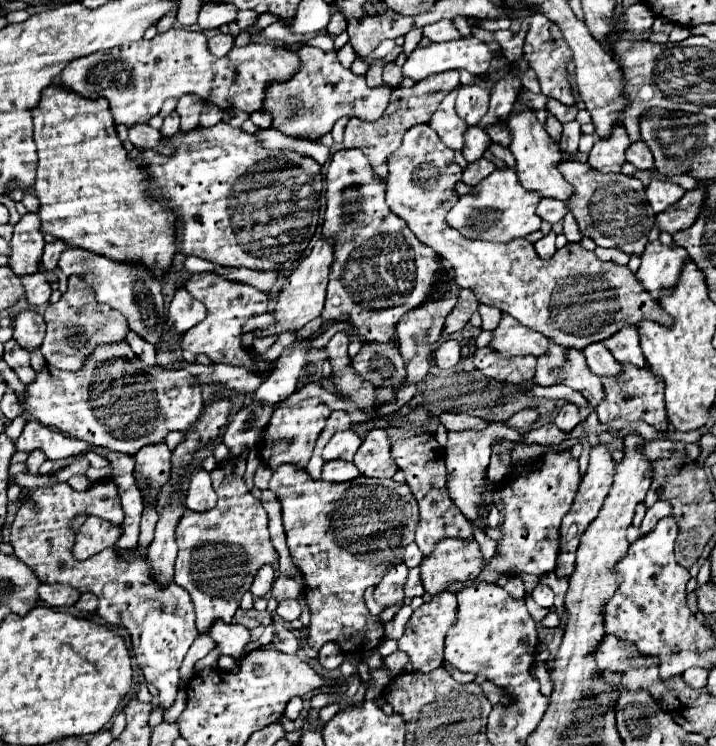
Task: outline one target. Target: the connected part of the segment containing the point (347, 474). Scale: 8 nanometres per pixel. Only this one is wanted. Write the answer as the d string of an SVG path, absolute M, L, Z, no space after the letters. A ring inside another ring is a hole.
M326 461L324 469L322 469L322 479L324 481L332 481L332 483L346 483L358 477L358 469L354 467L354 463L348 461Z

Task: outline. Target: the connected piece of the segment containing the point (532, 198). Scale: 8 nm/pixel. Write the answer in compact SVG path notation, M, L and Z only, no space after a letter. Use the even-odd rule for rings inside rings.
M496 169L490 177L474 187L474 195L462 195L460 201L448 211L446 223L458 229L466 239L510 243L540 229L542 219L534 213L540 203L538 195L526 191L512 169Z

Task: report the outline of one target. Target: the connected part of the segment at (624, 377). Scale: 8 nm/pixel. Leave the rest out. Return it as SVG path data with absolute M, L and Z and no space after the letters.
M624 365L624 373L618 377L602 377L602 383L606 387L606 399L598 405L598 419L600 423L606 423L610 427L618 427L630 421L646 421L656 431L668 431L666 421L666 409L662 399L662 383L658 383L658 377L650 369L634 369L630 365Z

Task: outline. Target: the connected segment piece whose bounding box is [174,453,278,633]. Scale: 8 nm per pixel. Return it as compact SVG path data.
M234 453L230 461L216 467L210 475L214 491L218 493L218 505L214 511L206 513L186 509L176 527L178 557L174 581L190 593L196 629L200 633L208 631L218 619L230 623L240 607L242 595L250 589L256 571L278 559L278 551L268 535L268 515L262 503L244 485L244 471L246 461L240 453Z

